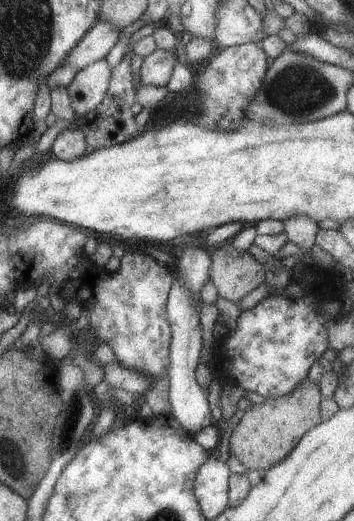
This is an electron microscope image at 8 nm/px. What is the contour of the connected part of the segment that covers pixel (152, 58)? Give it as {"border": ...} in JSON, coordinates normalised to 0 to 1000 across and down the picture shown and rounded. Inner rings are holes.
{"border":[[[444,92],[424,107],[407,111],[393,142],[398,163],[475,165],[497,117],[497,102]]]}

